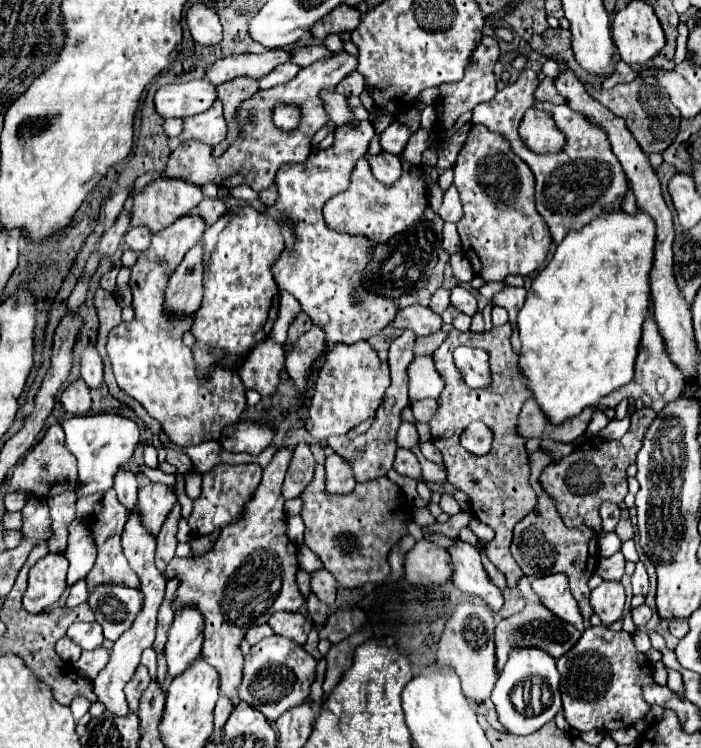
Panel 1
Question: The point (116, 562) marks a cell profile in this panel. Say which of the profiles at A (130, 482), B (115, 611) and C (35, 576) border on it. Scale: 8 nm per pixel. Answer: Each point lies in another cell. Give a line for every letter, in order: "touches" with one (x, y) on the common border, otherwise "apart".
A: touches (119, 501)
B: touches (114, 583)
C: apart

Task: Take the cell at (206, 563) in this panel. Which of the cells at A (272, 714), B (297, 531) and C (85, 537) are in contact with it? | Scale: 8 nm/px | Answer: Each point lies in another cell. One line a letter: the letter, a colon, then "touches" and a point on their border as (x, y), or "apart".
A: touches (241, 679)
B: touches (288, 536)
C: apart

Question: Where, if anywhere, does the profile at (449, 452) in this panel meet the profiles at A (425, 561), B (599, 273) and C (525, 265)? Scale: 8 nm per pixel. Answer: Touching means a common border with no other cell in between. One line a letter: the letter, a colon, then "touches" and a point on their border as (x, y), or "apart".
A: apart
B: touches (524, 376)
C: apart

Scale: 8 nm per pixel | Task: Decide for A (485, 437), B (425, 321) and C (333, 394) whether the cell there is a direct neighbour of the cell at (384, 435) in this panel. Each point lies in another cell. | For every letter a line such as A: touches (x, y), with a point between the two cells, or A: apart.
A: apart
B: touches (411, 330)
C: touches (386, 388)

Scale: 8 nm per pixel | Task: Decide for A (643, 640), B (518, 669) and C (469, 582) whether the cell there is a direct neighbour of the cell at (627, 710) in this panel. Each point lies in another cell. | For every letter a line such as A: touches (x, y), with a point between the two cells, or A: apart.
A: touches (635, 645)
B: touches (560, 684)
C: apart

